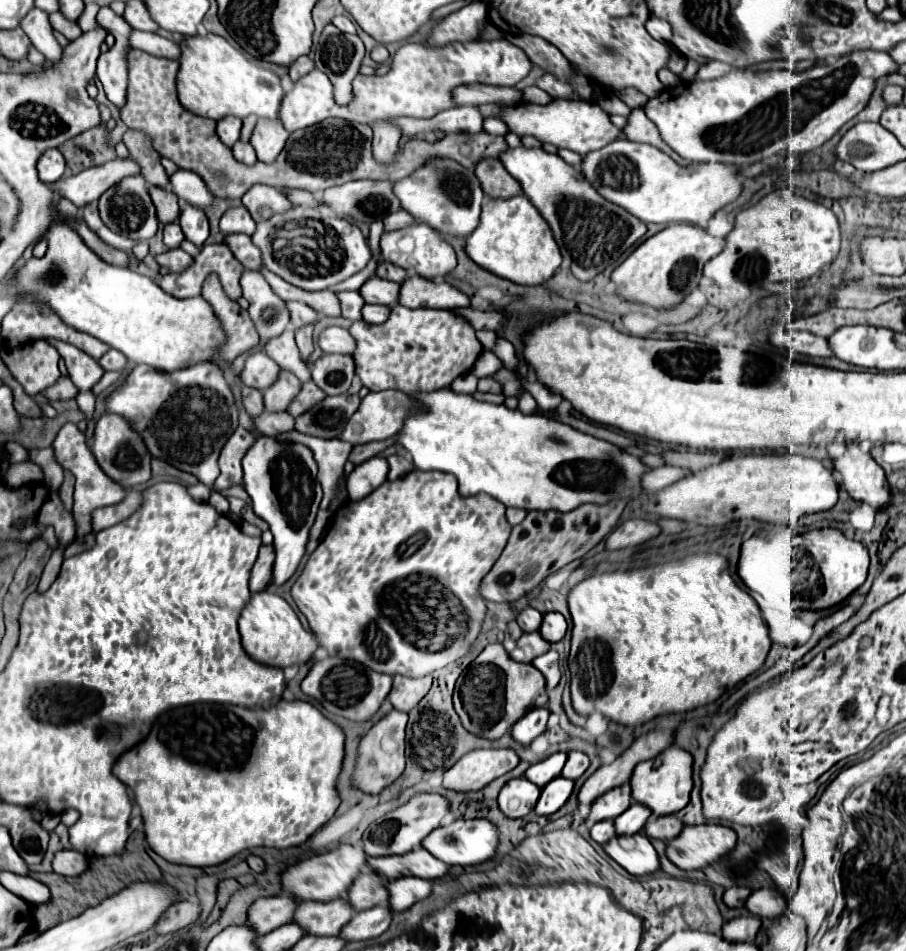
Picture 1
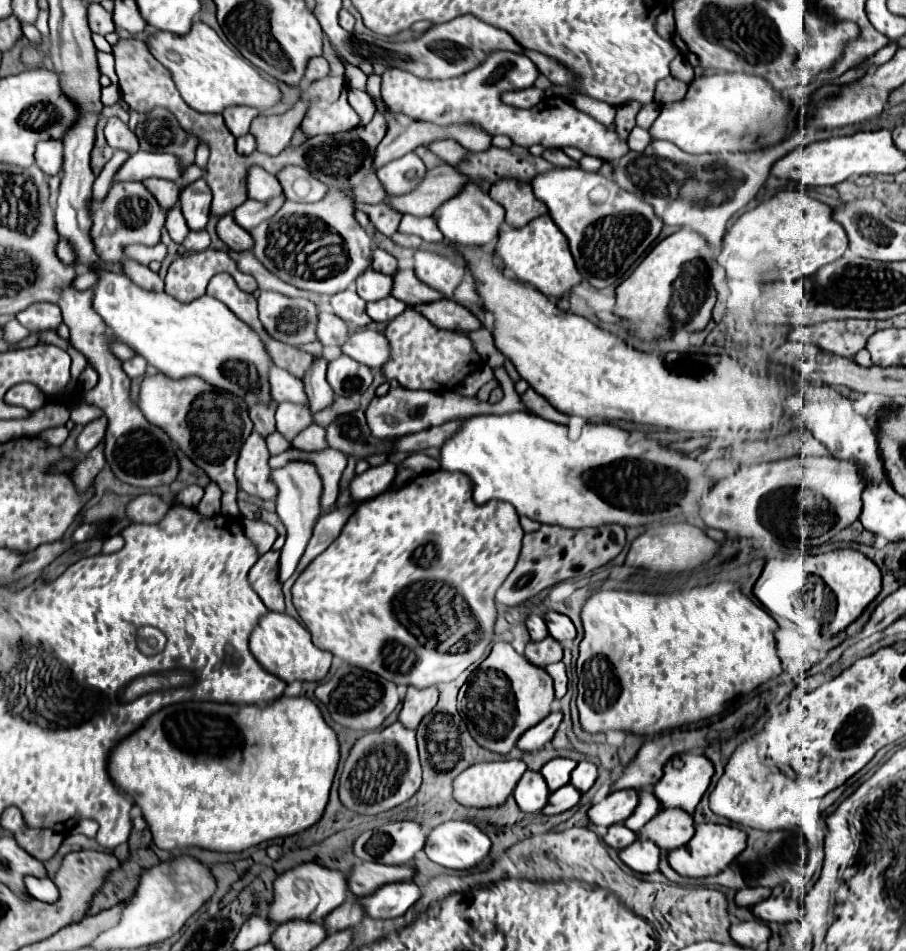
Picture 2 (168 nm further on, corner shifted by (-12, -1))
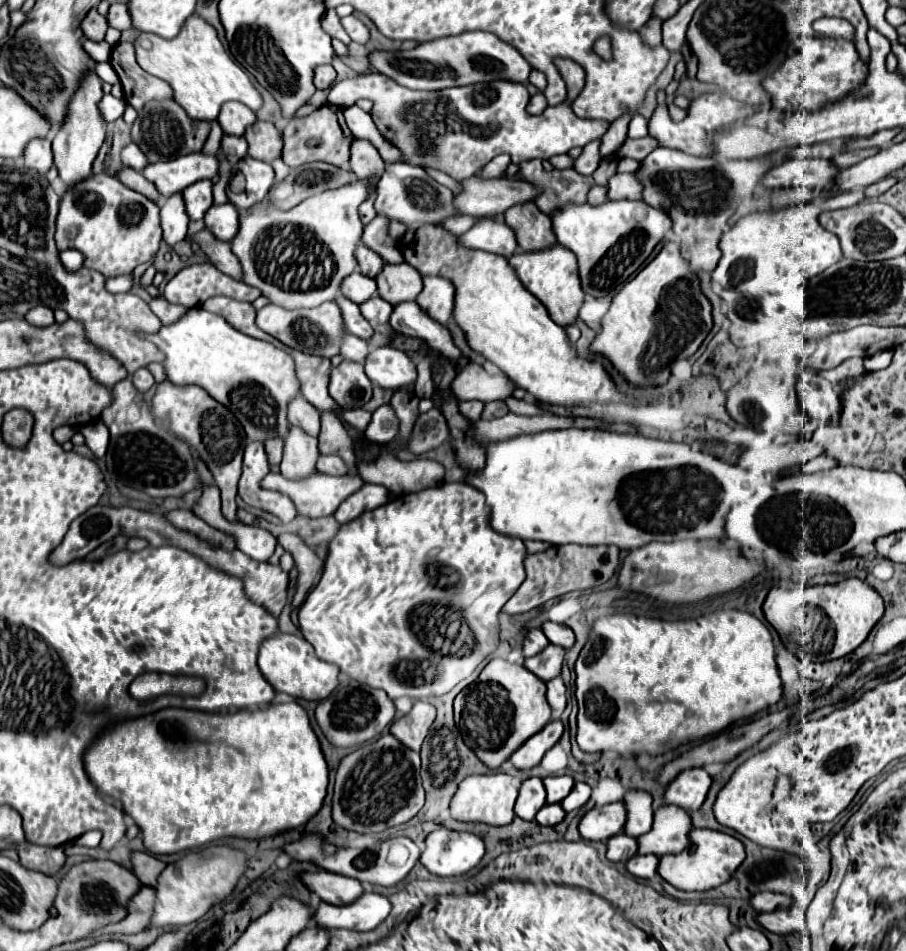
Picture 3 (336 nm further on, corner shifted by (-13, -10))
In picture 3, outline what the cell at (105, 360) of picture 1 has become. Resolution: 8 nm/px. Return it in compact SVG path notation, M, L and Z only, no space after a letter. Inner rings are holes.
M141 368L141 370L137 370L137 372L133 374L133 384L135 384L137 390L147 392L147 390L155 384L155 380L153 380L153 374L151 374L147 368Z

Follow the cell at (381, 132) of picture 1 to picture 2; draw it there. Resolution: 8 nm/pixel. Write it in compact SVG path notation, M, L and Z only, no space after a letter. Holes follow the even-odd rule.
M404 155L380 167L376 175L382 181L386 193L402 195L412 191L420 183L424 173L426 173L426 167L418 155Z

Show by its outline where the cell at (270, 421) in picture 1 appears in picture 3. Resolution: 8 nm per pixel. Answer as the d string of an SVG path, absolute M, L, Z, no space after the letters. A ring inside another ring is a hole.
M319 456L319 462L317 462L317 470L323 472L323 474L333 474L333 476L345 476L349 472L349 466L343 464L341 458L337 456Z

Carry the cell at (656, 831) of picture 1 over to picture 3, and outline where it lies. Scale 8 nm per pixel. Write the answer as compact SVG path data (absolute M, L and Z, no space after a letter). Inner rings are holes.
M661 804L653 814L653 828L637 838L639 854L677 854L689 846L691 818L673 804Z

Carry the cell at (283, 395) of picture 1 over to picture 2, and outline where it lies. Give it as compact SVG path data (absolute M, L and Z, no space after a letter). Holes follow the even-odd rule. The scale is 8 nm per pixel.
M284 401L276 409L276 429L288 441L294 439L310 423L312 423L312 411L308 405L296 405L296 403Z

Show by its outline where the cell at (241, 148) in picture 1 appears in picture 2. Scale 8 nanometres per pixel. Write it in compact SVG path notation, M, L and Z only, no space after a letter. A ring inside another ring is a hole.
M242 135L240 139L236 139L236 151L240 151L240 155L250 155L256 151L256 139L254 135Z

